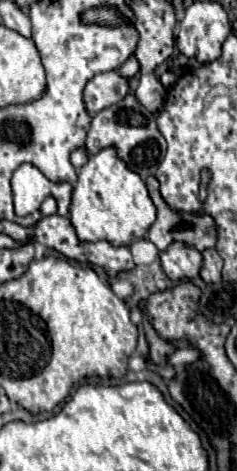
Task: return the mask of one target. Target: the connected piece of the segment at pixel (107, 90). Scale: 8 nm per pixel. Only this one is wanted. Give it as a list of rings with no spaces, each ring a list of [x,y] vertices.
[[[116,70],[96,74],[84,90],[84,102],[90,114],[96,114],[116,102],[120,102],[130,92],[130,80],[120,76]]]

